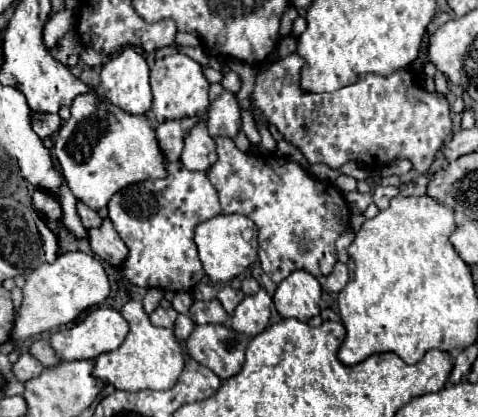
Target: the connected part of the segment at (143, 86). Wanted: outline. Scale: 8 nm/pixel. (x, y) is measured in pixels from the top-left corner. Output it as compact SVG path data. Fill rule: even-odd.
M126 48L118 58L104 64L100 94L130 114L146 114L152 108L148 76L148 62L134 48Z

